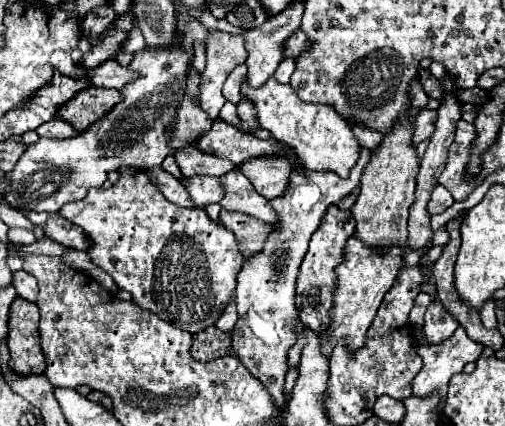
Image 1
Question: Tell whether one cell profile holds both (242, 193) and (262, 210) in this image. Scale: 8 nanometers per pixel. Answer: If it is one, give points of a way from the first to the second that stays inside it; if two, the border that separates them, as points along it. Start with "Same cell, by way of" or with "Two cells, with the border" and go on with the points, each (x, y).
Same cell, by way of (258, 209)

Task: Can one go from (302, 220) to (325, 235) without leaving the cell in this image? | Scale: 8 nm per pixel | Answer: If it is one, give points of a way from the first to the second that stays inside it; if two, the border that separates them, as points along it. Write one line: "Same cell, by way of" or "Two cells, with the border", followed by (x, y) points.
Two cells, with the border (300, 266), (307, 254), (311, 237), (317, 230), (319, 223), (322, 223), (322, 218), (325, 216), (327, 209), (331, 205), (337, 204)

